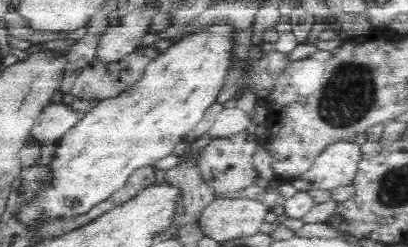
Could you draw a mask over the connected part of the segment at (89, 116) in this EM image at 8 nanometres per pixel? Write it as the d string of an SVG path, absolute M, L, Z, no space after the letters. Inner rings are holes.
M223 17L212 19L212 23L198 28L151 59L136 79L136 83L132 83L127 90L116 97L102 100L89 112L85 112L83 118L55 144L57 155L50 166L55 171L56 183L52 189L40 192L37 200L21 211L19 217L25 223L34 223L38 217L50 215L86 213L92 205L118 191L128 181L132 171L144 165L154 165L156 161L172 154L174 147L182 141L184 135L190 133L202 121L206 109L216 103L224 87L226 75L235 60L234 38L241 28L232 25ZM66 197L77 197L79 206L66 208L62 204Z

